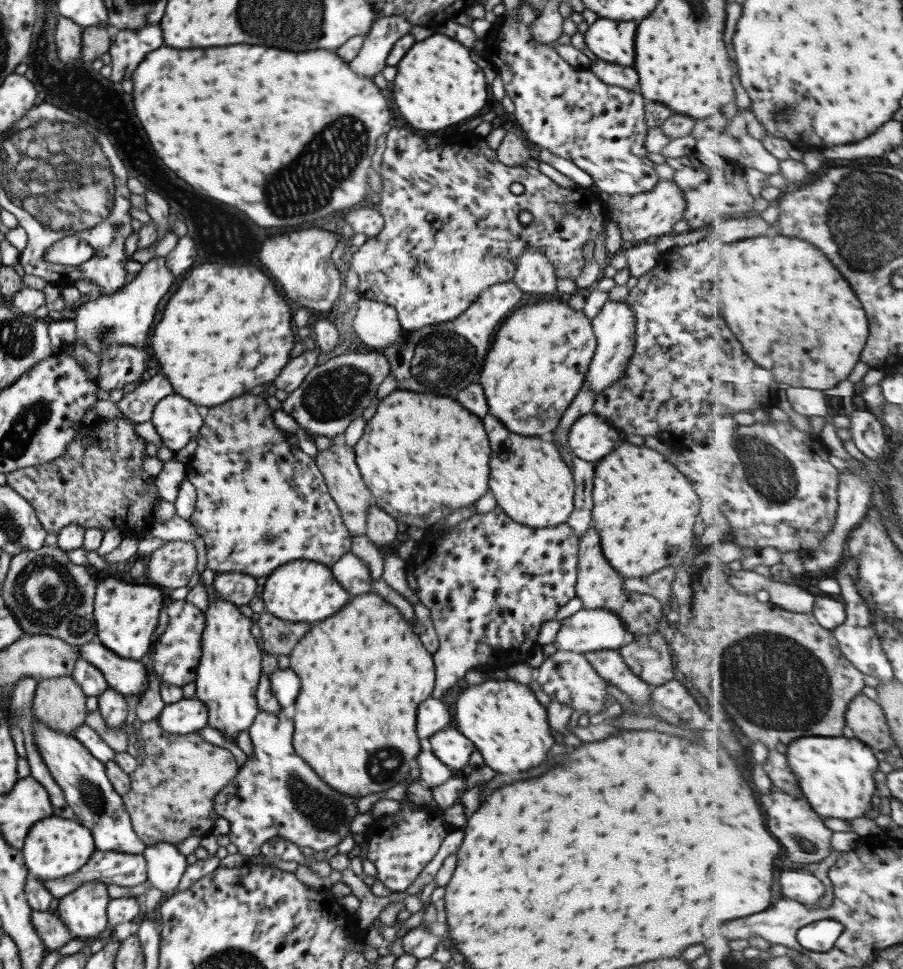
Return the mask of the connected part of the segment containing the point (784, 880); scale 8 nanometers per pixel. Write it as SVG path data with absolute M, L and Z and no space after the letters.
M794 869L781 874L781 885L787 898L796 900L801 904L817 904L825 896L823 882L813 876L812 869Z

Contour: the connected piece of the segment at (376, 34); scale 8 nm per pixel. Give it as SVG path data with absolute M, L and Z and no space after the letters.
M385 16L372 22L371 29L364 35L361 48L349 62L357 76L371 78L385 68L385 56L398 38L409 32L410 22L402 16Z

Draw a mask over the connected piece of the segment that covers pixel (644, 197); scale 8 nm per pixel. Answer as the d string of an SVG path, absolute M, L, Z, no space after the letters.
M658 179L657 184L647 192L628 195L610 195L611 218L619 227L620 237L625 242L652 241L661 235L671 233L671 226L682 219L686 202L682 192L673 181Z

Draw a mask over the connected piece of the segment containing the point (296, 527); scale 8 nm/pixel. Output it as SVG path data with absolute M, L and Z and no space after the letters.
M243 394L235 400L229 400L227 404L219 404L215 408L209 408L209 412L202 419L203 424L199 427L196 435L197 446L191 454L191 460L185 465L185 478L196 490L194 509L188 521L193 525L196 534L203 539L206 548L206 568L214 573L233 571L258 578L259 576L267 576L273 568L277 568L289 560L319 560L319 564L330 567L336 560L339 560L340 556L343 556L343 553L350 550L353 536L345 528L339 509L327 492L326 484L315 465L315 460L298 449L297 444L290 444L286 441L284 431L279 430L273 424L272 414L273 410L265 404L265 400L261 396L251 396L251 394Z

